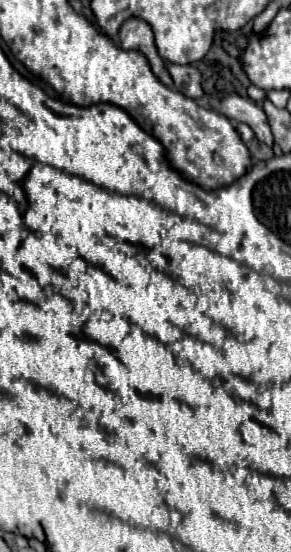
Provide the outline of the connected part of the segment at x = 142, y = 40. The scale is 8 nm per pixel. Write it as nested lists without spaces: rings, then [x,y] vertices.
[[[139,18],[127,20],[121,26],[121,30],[119,30],[119,46],[123,50],[137,50],[137,52],[141,52],[149,60],[149,66],[151,66],[153,74],[165,86],[169,86],[169,88],[173,86],[171,84],[171,76],[169,76],[169,72],[165,68],[165,62],[157,54],[157,48],[155,48],[155,42],[153,42],[153,32],[151,32],[147,22],[143,22]]]

